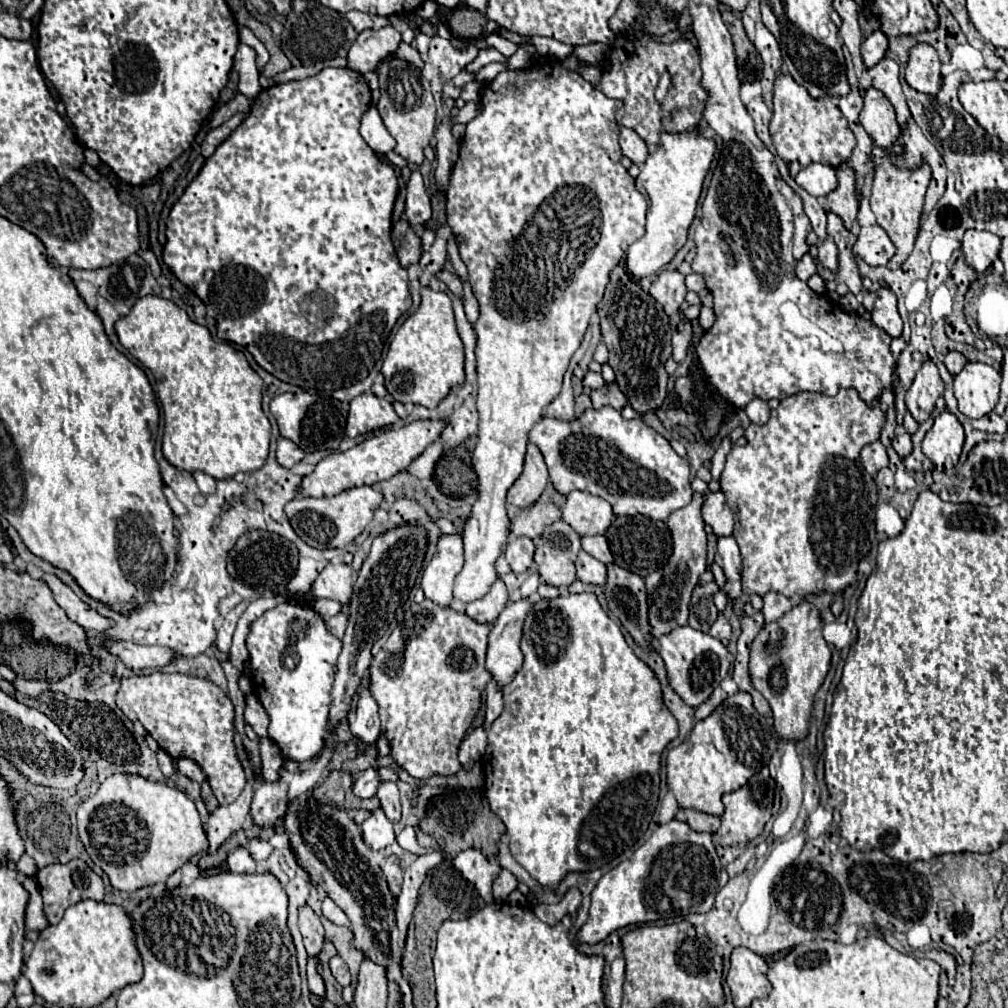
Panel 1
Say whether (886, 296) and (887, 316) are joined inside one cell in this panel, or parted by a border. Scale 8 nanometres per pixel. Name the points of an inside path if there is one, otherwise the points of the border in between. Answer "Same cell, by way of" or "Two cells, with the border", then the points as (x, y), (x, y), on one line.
Same cell, by way of (889, 306)

